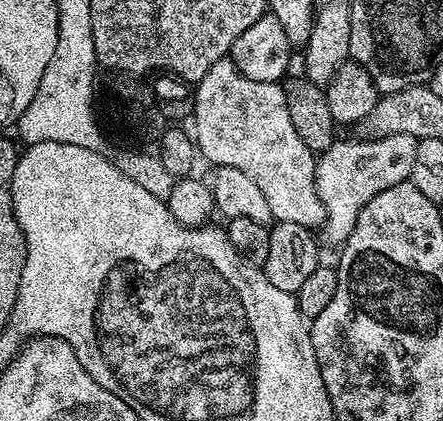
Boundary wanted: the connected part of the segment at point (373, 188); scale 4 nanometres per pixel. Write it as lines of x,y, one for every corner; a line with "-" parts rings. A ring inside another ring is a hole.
383,135
356,140
334,140
330,149
317,157
315,187
325,212
323,232
326,239
336,247
344,246
359,219
362,207
371,203
379,191
406,184
411,175
411,167
415,167
418,138
411,135

